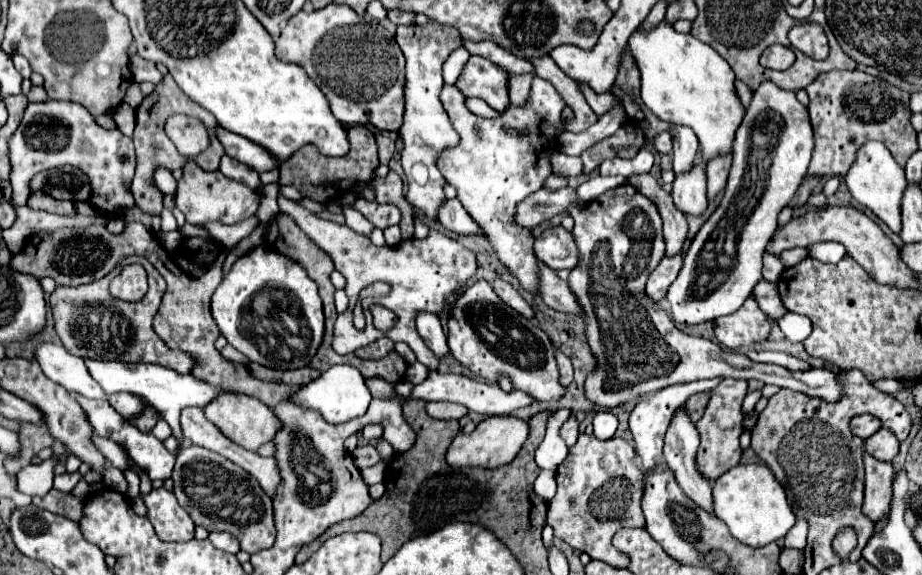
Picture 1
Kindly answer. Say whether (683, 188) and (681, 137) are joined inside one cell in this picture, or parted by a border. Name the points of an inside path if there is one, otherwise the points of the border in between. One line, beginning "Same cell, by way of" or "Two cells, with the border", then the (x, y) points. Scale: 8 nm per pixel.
Two cells, with the border (676, 174), (688, 172), (692, 168), (694, 161), (700, 157)

